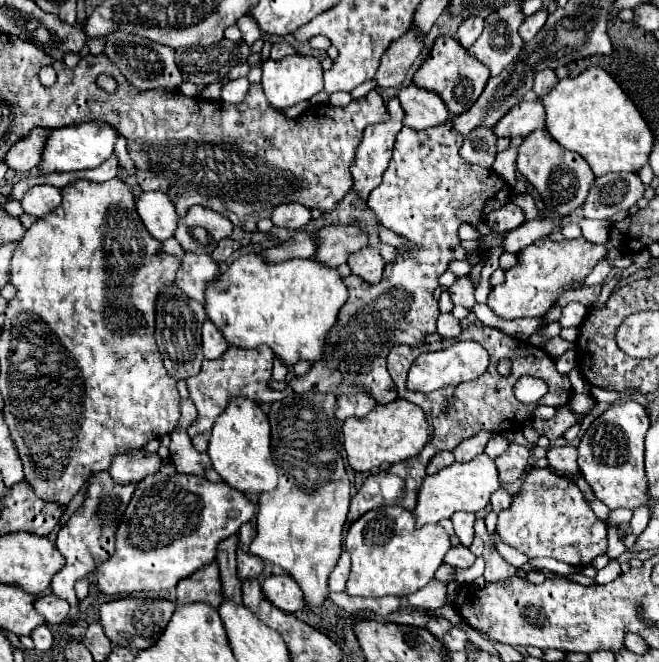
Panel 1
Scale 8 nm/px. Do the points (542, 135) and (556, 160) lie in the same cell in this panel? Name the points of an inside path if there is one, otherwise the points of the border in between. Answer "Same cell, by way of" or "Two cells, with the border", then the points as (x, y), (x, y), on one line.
Same cell, by way of (546, 148)

